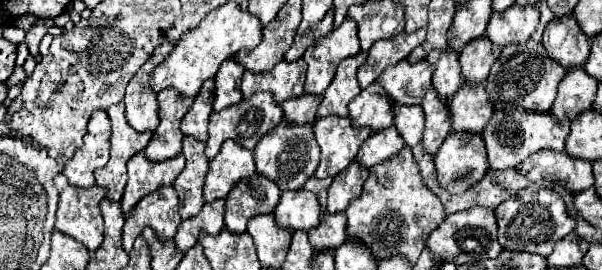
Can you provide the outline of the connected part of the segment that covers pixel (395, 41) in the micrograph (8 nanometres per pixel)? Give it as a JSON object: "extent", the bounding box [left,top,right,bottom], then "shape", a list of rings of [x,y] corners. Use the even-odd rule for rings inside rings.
{"extent":[358,29,426,89],"shape":[[[418,29],[414,33],[400,33],[400,35],[394,35],[390,39],[382,39],[382,41],[376,41],[372,45],[372,49],[368,51],[368,61],[366,65],[362,65],[358,69],[358,81],[360,81],[360,87],[366,89],[370,83],[374,83],[378,79],[378,75],[402,61],[408,57],[408,53],[418,47],[426,37],[426,29]]]}

